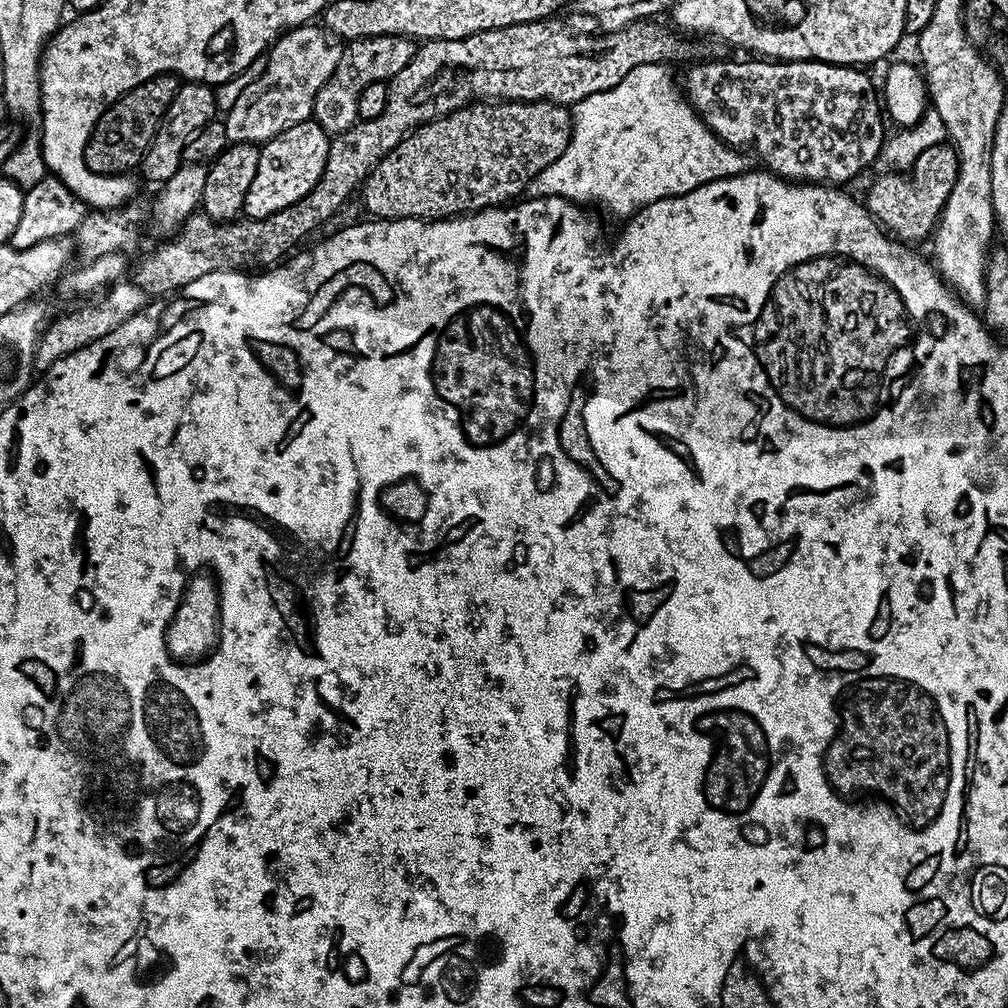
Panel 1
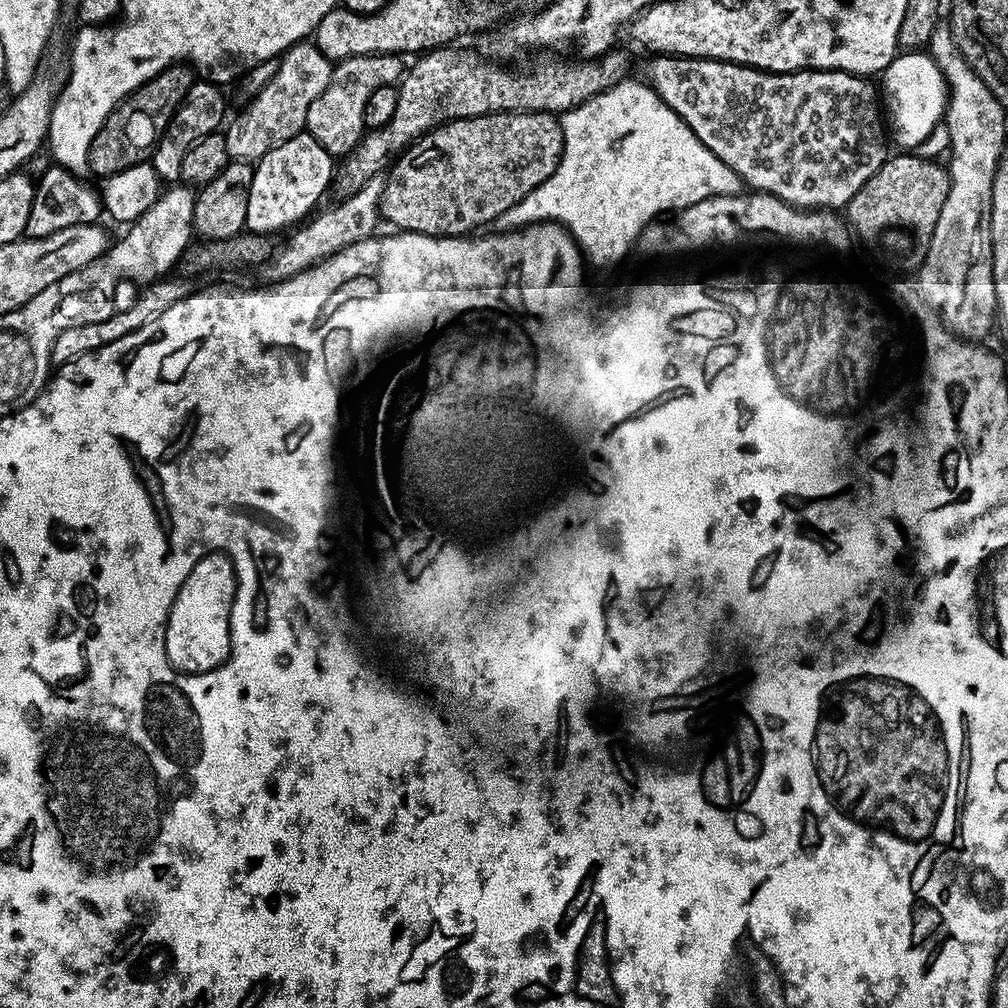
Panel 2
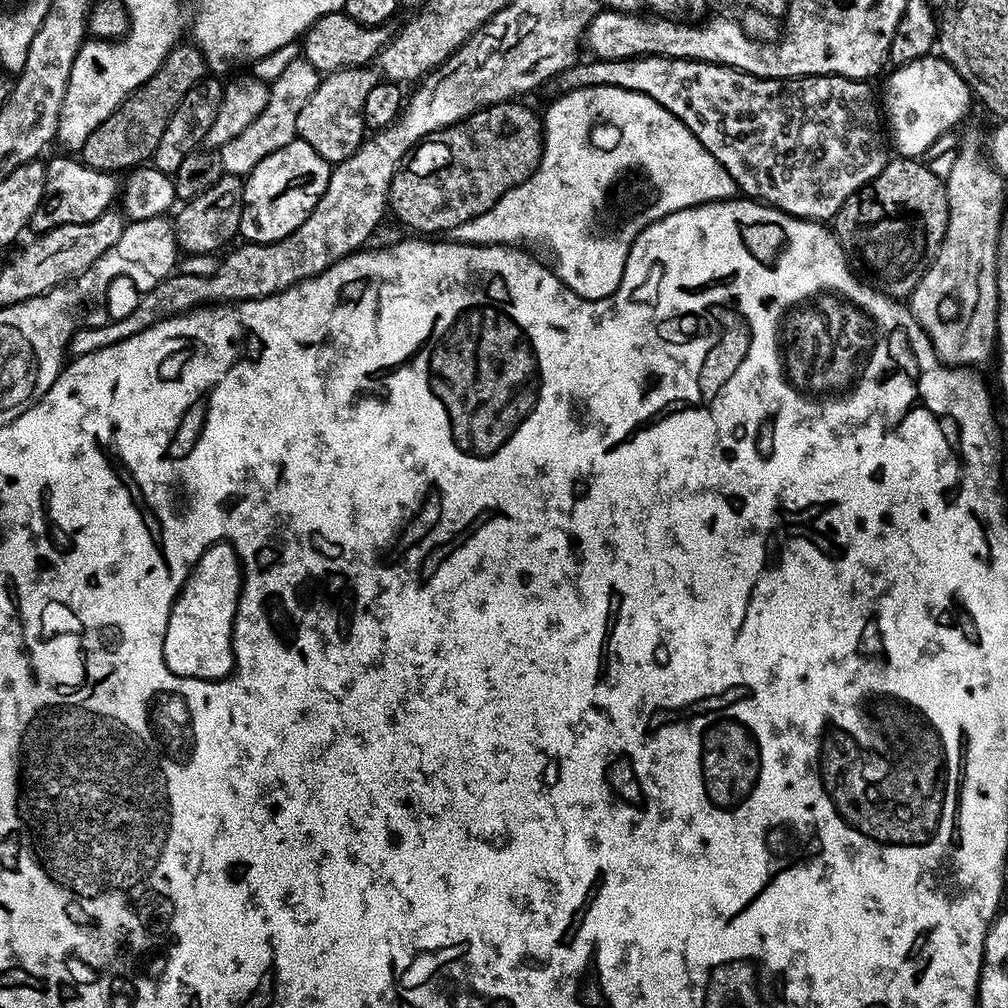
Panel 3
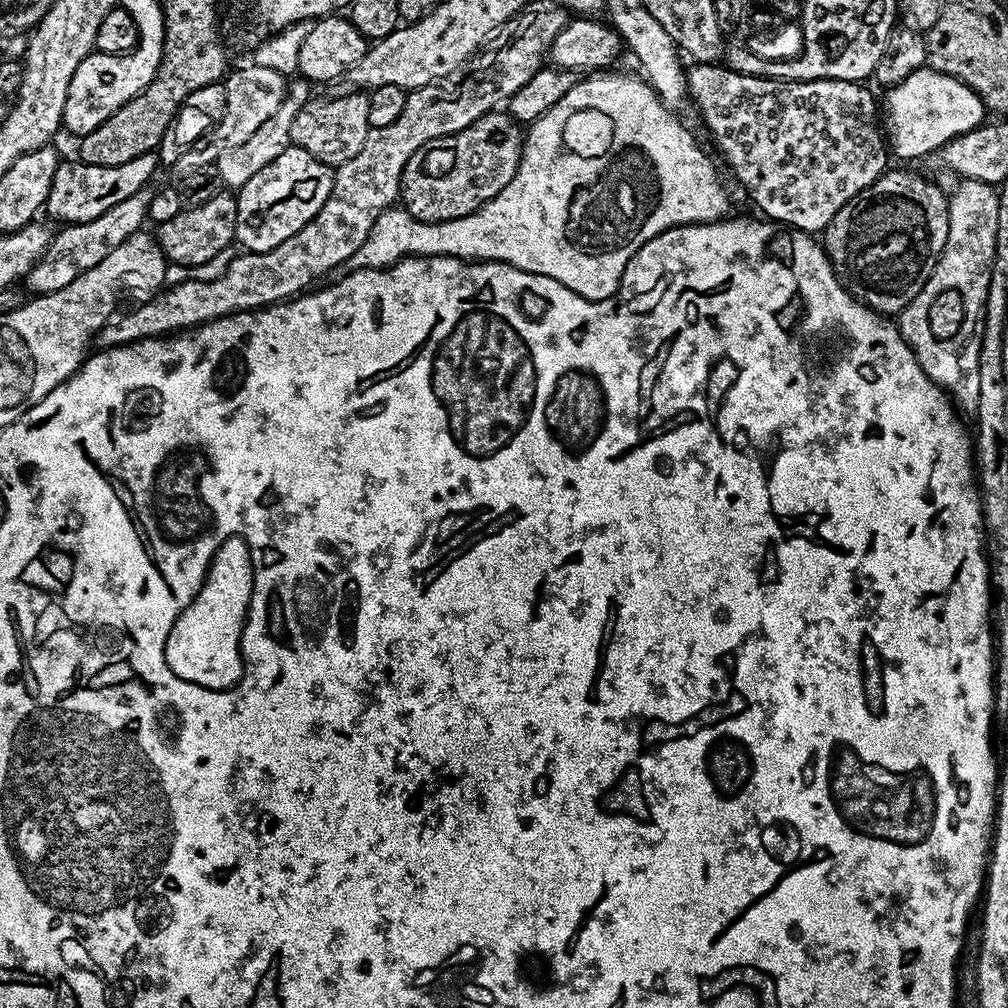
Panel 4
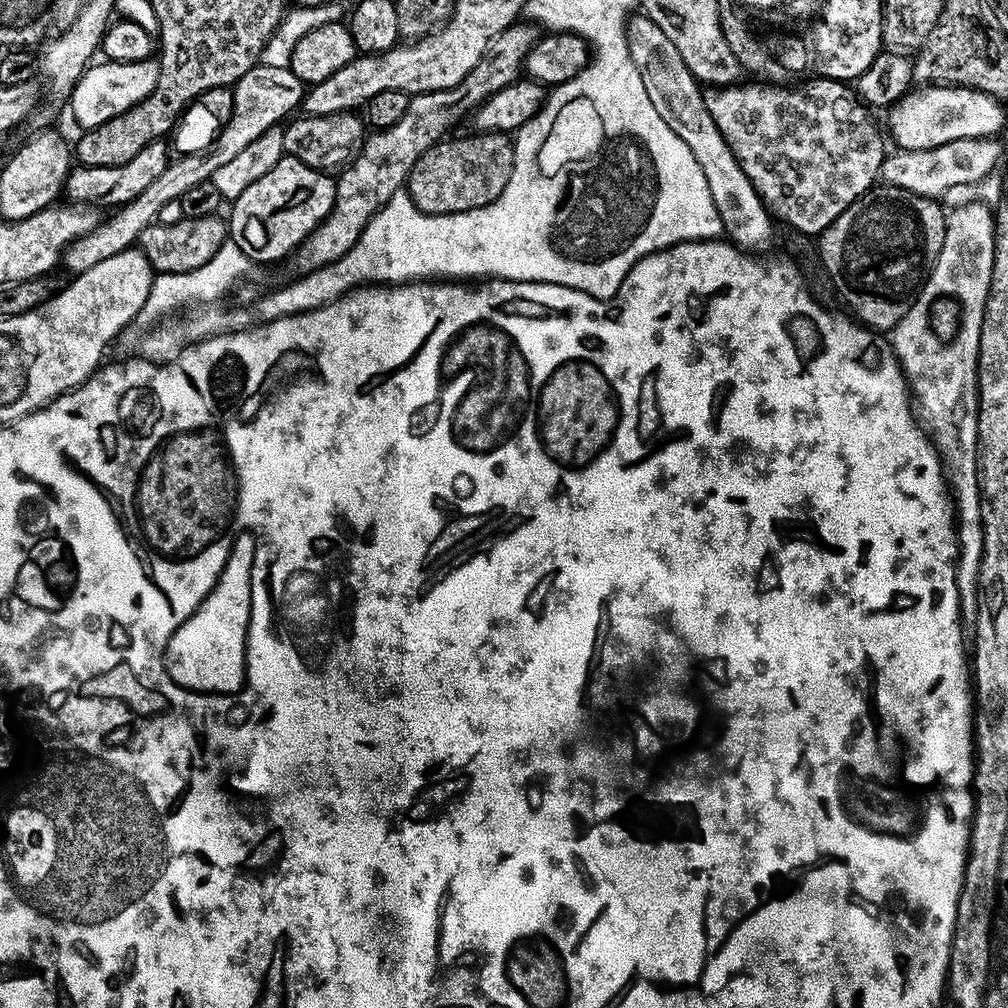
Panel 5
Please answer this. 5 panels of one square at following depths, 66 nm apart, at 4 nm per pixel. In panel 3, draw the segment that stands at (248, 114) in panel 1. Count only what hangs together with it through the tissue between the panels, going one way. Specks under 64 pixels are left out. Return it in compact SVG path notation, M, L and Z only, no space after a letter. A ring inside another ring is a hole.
M297 58L290 62L286 70L282 70L282 74L278 74L278 78L271 81L268 101L262 114L258 114L258 118L254 118L254 122L250 122L246 130L230 138L230 142L226 142L218 149L225 173L229 176L247 177L248 173L254 170L254 166L262 162L262 158L274 154L274 150L282 150L282 146L297 139L298 113L302 106L306 106L306 102L310 102L310 94L318 90L321 79L321 73L317 72L314 66L310 66L308 60Z

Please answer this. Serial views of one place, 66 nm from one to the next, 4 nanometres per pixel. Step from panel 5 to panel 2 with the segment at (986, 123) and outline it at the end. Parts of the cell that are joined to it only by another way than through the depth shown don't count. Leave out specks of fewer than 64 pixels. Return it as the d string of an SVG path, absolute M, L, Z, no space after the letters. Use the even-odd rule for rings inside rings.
M904 50L888 63L882 79L883 95L884 92L888 95L886 116L890 121L891 131L892 128L896 131L896 140L901 144L901 149L919 149L928 135L943 121L948 106L948 83L944 80L944 71L936 65L927 51Z

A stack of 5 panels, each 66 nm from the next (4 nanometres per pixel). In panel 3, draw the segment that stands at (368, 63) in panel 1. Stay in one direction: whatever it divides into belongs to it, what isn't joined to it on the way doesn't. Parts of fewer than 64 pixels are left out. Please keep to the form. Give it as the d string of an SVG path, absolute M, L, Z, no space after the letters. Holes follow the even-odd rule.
M372 66L339 68L337 72L327 73L321 79L318 90L314 90L314 94L310 94L310 102L306 102L306 106L302 106L302 110L298 113L297 137L310 142L310 146L314 146L314 150L318 150L318 154L322 154L322 158L326 158L329 164L333 166L353 156L366 139L362 106L366 103L366 98L370 95L370 90L374 90L376 83L378 83L378 72Z

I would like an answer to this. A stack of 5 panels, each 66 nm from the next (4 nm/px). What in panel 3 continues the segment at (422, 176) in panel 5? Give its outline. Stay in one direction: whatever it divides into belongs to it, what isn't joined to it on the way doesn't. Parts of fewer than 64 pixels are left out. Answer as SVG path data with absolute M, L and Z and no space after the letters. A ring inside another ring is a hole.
M494 104L421 140L390 182L387 211L416 234L448 234L462 222L486 214L540 164L542 120L520 104Z

